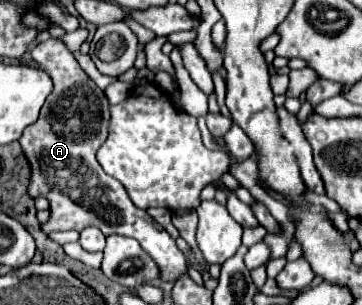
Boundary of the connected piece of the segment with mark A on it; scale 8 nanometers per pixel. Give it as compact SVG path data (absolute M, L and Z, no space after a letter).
M57 39L35 45L31 49L31 57L53 79L53 93L45 99L39 119L29 125L19 139L31 169L27 195L33 199L45 197L49 201L51 215L45 229L51 233L97 227L105 235L115 233L133 237L153 257L153 261L157 261L161 267L161 279L175 281L187 271L185 255L179 251L169 233L147 215L147 211L133 205L125 187L117 179L109 177L95 157L109 135L109 101L105 93Z

